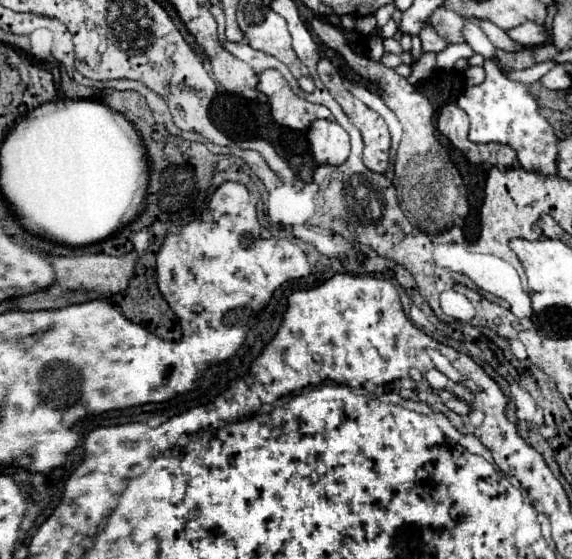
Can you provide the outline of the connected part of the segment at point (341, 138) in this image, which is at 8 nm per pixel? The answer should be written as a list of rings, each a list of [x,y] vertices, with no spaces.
[[[314,120],[308,128],[308,140],[318,164],[340,166],[350,154],[348,132],[332,120]]]

